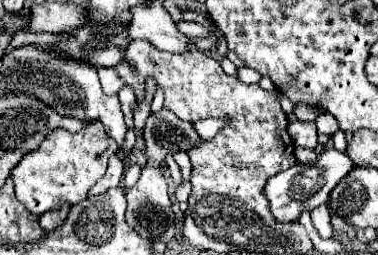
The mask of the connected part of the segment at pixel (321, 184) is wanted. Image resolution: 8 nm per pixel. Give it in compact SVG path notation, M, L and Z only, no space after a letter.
M326 147L326 149L316 157L316 161L312 161L312 163L296 163L294 167L276 173L274 177L268 179L268 185L266 185L266 191L264 191L264 193L268 195L272 213L276 215L276 219L280 219L280 221L284 223L284 221L298 219L302 211L312 211L312 209L316 209L318 205L326 203L328 193L330 193L330 191L338 185L338 181L340 181L342 177L346 177L354 167L356 167L356 165L354 165L354 161L348 157L346 151L338 151L338 149L334 149L334 147Z

